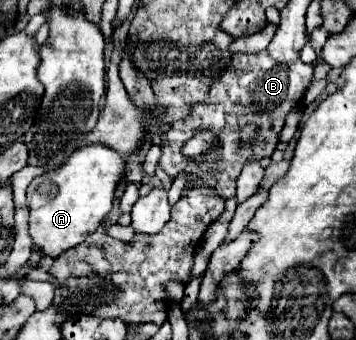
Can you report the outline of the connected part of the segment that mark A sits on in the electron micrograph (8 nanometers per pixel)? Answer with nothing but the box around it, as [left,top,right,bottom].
[27,145,127,259]

